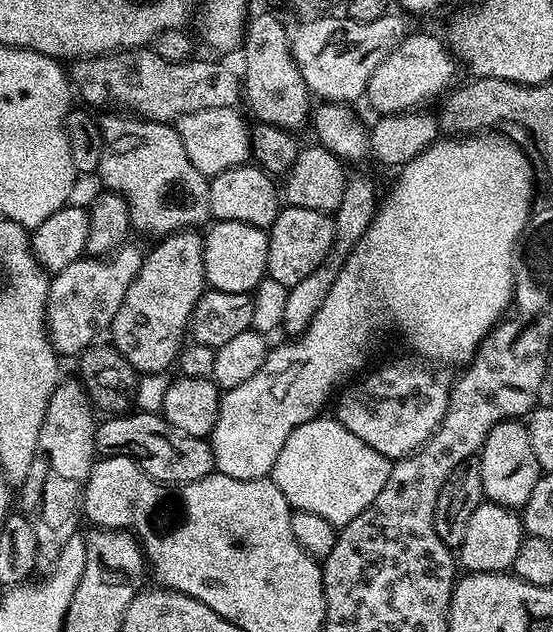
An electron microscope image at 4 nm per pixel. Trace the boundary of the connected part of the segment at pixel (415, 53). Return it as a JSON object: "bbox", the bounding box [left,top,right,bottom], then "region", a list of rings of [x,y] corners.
{"bbox":[365,33,455,116],"region":[[[408,33],[388,53],[388,57],[376,65],[376,73],[372,73],[372,81],[368,81],[365,102],[370,102],[379,116],[417,112],[427,106],[425,103],[438,98],[441,100],[447,94],[448,88],[455,82],[454,63],[455,56],[441,38]]]}

